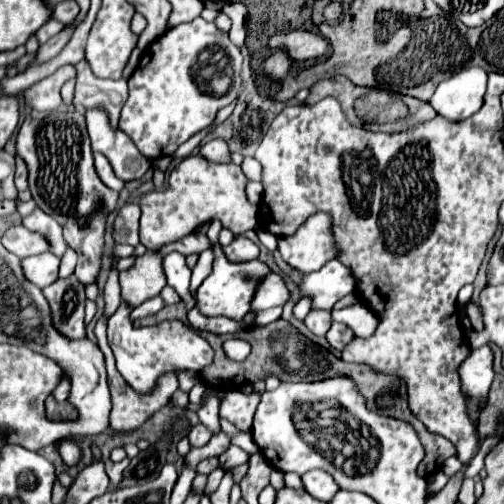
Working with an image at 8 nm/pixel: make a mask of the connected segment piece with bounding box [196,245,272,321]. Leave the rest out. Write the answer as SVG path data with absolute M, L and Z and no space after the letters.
M216 245L215 247L220 247L214 249L214 253L216 253L216 257L214 259L214 269L212 269L212 273L204 279L204 283L198 287L198 307L200 307L200 311L204 313L204 315L224 315L224 317L230 317L230 319L236 319L236 321L240 321L248 311L250 311L250 303L252 303L252 299L254 299L254 291L258 291L258 283L262 283L262 279L264 279L264 275L268 275L268 273L272 273L272 269L266 265L266 263L262 263L260 259L254 259L254 261L244 261L244 263L230 263L226 257L224 257L224 253L222 253L222 248L220 245Z

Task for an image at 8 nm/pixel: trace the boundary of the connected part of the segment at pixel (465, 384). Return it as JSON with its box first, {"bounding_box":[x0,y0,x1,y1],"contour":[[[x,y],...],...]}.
{"bounding_box":[458,347,494,427],"contour":[[[490,347],[474,349],[458,369],[462,379],[462,391],[470,399],[470,417],[474,419],[474,427],[478,427],[478,417],[482,411],[482,403],[488,397],[490,383],[494,379],[492,371],[492,351]]]}

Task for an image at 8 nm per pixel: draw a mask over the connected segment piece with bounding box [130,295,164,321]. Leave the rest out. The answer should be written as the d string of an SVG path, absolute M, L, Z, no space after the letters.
M156 295L156 297L152 297L152 299L148 299L148 301L144 301L140 306L133 309L130 317L132 321L137 319L144 318L144 315L154 315L160 309L164 307L164 299L160 297L160 295Z

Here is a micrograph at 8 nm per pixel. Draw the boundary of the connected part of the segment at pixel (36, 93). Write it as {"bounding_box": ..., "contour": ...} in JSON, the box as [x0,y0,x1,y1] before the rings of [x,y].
{"bounding_box":[24,65,76,111],"contour":[[[64,65],[60,67],[54,75],[38,81],[36,85],[32,85],[24,95],[26,101],[32,105],[32,109],[38,111],[50,111],[60,107],[62,99],[60,99],[60,87],[68,81],[76,77],[76,67],[74,65]]]}

